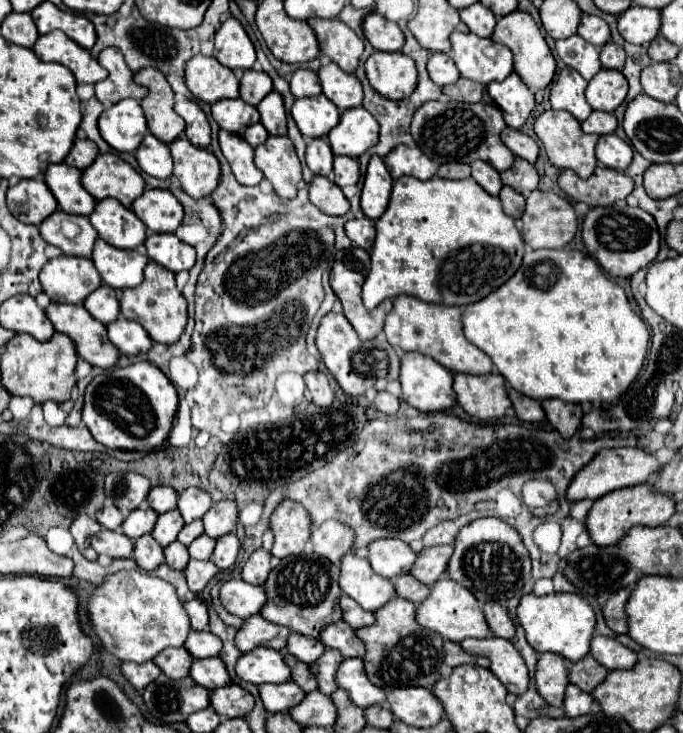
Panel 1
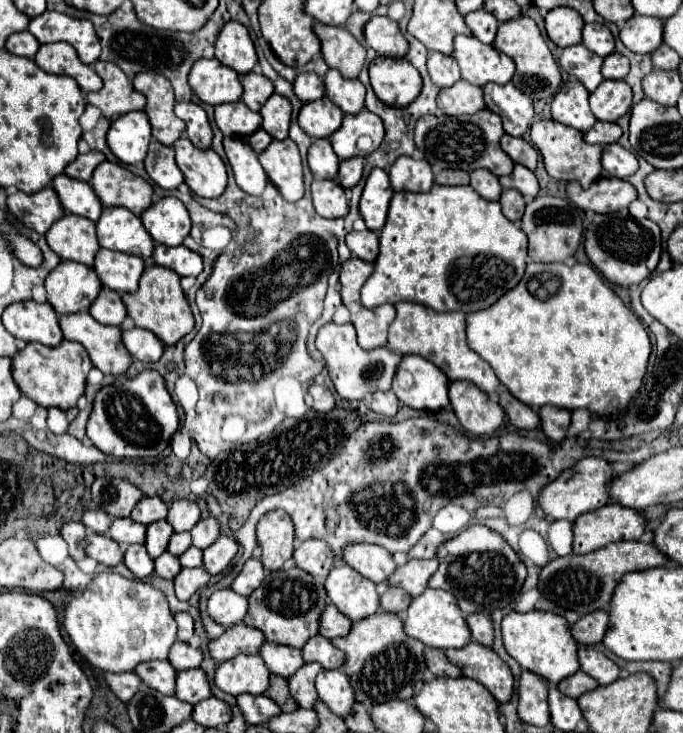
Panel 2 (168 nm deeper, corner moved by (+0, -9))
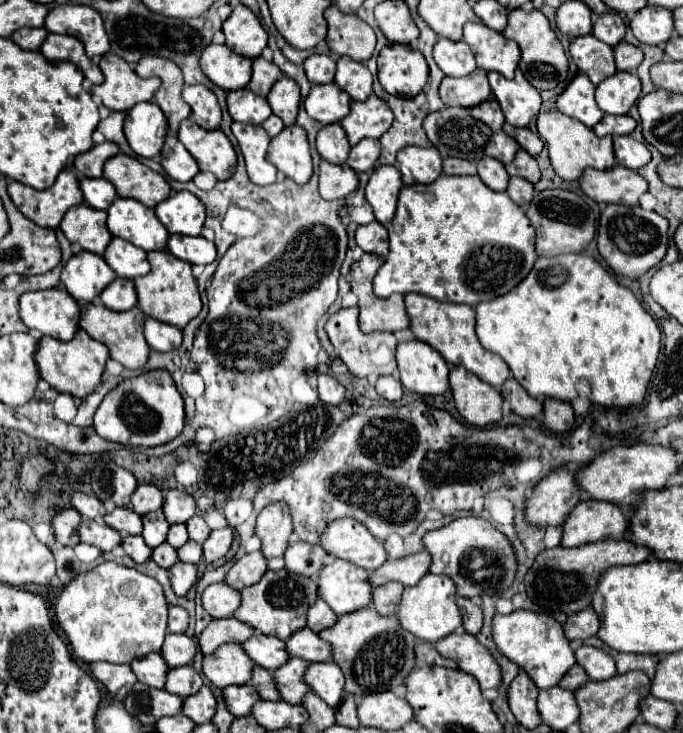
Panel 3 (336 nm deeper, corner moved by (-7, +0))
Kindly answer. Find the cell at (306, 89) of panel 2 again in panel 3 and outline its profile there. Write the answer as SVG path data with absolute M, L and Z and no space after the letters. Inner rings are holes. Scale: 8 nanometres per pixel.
M311 54L303 66L311 84L327 84L335 78L335 60L329 54Z

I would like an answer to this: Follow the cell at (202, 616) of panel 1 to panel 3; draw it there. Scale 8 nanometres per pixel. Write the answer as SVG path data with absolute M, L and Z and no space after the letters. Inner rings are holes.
M169 606L169 620L167 620L167 630L169 632L185 632L189 624L189 614L181 606Z

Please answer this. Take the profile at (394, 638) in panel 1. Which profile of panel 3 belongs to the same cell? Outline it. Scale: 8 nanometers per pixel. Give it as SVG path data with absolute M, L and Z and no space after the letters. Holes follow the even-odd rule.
M373 608L339 616L337 622L319 632L331 646L333 662L345 674L345 692L353 696L385 692L401 686L407 674L415 668L415 636L401 628L397 616L379 616Z

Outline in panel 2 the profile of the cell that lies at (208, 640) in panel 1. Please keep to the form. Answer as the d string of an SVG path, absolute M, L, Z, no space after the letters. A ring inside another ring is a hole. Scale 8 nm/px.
M176 641L174 647L170 649L170 655L168 655L168 661L178 669L192 669L192 667L200 667L202 661L204 661L204 655L200 649L194 649L190 647L188 643L182 643L182 641Z

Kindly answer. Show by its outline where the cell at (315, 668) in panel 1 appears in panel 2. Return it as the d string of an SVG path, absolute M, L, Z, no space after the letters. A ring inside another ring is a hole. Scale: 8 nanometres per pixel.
M306 663L302 669L298 669L292 677L288 677L290 683L290 693L298 701L300 707L312 709L314 703L318 701L316 695L316 685L314 679L320 673L320 663Z

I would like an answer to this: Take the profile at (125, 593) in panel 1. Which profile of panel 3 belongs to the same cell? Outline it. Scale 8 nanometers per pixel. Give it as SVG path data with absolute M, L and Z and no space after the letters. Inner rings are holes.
M103 562L71 580L55 602L55 618L67 634L75 658L131 664L149 652L159 652L167 636L167 600L155 578L115 562Z

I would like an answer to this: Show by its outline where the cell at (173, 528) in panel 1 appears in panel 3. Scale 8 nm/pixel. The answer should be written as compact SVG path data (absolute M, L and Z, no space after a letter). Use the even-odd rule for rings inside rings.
M157 510L157 512L149 512L149 514L143 514L143 538L147 542L147 546L155 548L159 544L165 542L167 538L167 532L169 532L169 522L165 520L163 512Z

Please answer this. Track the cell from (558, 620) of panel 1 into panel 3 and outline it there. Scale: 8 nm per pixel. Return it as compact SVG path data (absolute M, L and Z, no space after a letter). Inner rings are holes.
M517 610L507 616L495 614L491 636L497 650L519 666L521 672L529 674L539 690L557 686L563 674L575 664L575 652L569 640L563 636L563 626L545 614L535 614L529 610Z

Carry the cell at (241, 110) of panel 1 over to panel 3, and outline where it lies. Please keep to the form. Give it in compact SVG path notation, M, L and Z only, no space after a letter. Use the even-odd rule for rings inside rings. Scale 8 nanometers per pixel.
M247 88L227 92L227 108L235 122L247 122L247 124L263 124L271 114L267 98L257 96Z

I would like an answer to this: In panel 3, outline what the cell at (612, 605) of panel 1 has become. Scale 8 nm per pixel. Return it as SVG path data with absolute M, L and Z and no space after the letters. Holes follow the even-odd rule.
M591 608L575 612L565 620L563 630L567 640L587 640L599 630L599 616Z

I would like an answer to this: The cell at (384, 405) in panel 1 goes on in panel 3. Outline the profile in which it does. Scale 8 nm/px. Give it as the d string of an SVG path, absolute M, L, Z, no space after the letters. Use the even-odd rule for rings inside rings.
M379 376L375 388L377 388L379 396L387 398L389 402L397 402L397 400L401 400L401 396L403 396L401 382L399 382L395 376Z

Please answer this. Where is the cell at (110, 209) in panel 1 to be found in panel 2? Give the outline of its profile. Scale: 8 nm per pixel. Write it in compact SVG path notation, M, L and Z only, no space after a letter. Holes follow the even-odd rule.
M104 207L98 219L100 247L148 259L154 251L154 241L144 229L140 217L124 207Z

